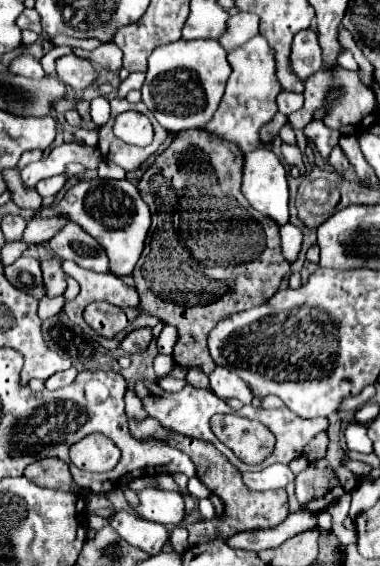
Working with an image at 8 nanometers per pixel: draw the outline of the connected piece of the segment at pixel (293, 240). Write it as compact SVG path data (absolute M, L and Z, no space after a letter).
M287 223L281 227L281 253L283 259L287 259L289 263L297 261L297 255L301 251L301 243L303 243L303 233L299 227Z

